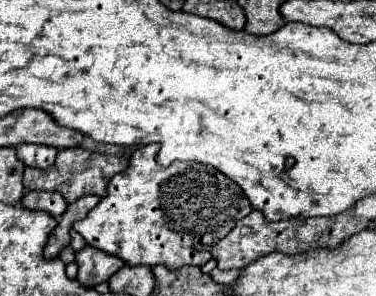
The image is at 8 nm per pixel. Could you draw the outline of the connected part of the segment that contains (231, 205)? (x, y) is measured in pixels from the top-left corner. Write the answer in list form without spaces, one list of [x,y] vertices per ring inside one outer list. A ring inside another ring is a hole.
[[[155,143],[137,149],[131,155],[129,167],[109,181],[107,197],[103,197],[85,219],[75,221],[73,229],[87,241],[87,245],[119,257],[127,265],[165,265],[167,269],[181,269],[185,265],[202,267],[212,256],[201,247],[221,241],[239,219],[251,213],[251,203],[239,185],[215,167],[197,161],[173,161],[173,165],[161,167],[155,161],[155,153]]]

